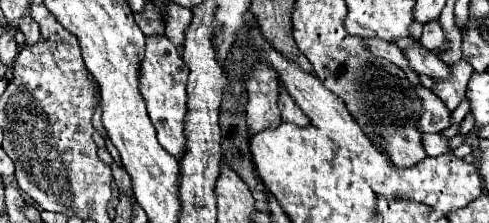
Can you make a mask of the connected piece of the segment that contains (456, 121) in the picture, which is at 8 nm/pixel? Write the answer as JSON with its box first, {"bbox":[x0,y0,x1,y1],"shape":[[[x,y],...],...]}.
{"bbox":[450,99,470,125],"shape":[[[464,99],[464,101],[450,113],[450,117],[452,117],[452,125],[460,125],[460,123],[464,121],[464,117],[468,115],[468,111],[470,111],[470,105],[468,105],[468,99]]]}

